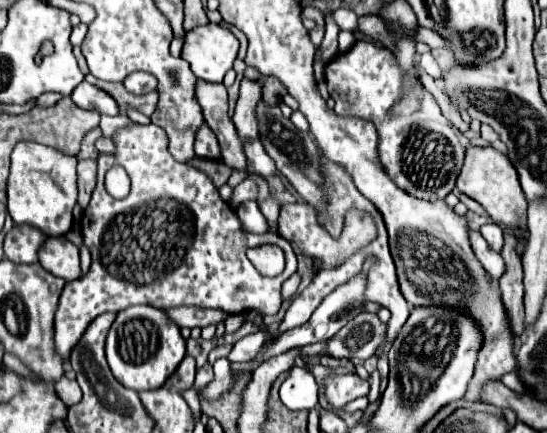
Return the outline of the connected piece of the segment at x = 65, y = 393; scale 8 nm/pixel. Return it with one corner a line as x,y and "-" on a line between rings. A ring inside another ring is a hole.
63,376
59,382
57,382
57,394
59,398
65,402
65,406
73,406
81,400
81,390
79,390
79,384
75,380
69,380
67,376

